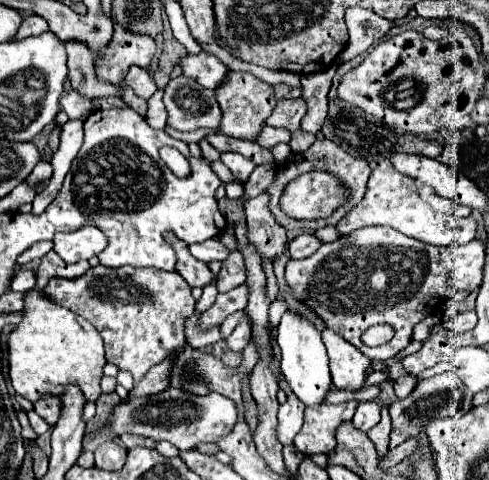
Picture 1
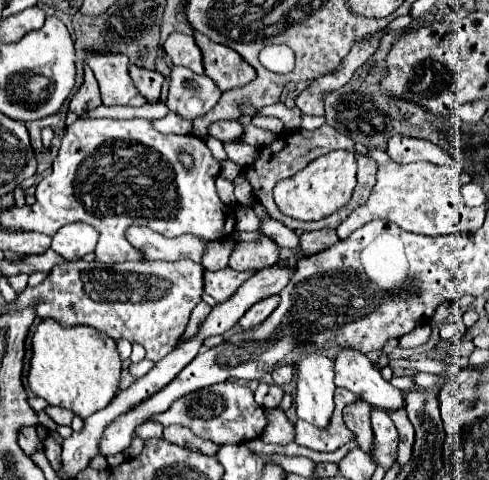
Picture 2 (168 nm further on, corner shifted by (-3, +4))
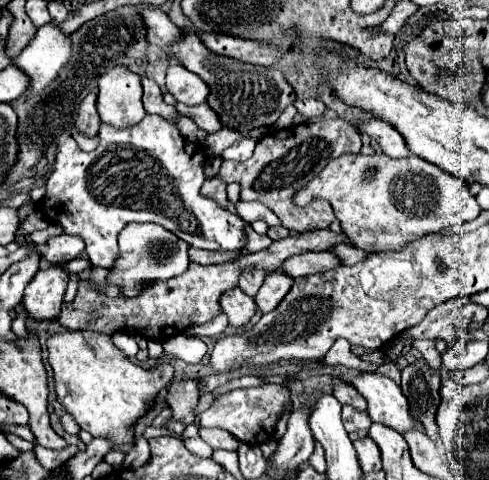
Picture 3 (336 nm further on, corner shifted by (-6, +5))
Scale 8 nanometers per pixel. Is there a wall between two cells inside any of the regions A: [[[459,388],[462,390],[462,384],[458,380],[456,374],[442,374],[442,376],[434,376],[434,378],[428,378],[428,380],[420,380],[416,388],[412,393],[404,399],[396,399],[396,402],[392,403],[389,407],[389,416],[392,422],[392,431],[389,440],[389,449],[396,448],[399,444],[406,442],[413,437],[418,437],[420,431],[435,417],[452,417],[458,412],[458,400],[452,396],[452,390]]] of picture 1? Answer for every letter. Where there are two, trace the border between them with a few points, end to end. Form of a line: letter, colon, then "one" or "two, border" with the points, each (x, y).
A: one

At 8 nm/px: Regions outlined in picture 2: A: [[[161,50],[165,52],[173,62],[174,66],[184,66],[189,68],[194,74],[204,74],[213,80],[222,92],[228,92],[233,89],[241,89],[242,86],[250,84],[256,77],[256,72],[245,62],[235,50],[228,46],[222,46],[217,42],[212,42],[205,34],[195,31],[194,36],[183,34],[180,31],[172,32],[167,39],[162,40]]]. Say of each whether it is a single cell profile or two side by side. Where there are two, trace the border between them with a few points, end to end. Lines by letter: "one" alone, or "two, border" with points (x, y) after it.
A: two, border (194, 36), (194, 41), (203, 54), (204, 72)

